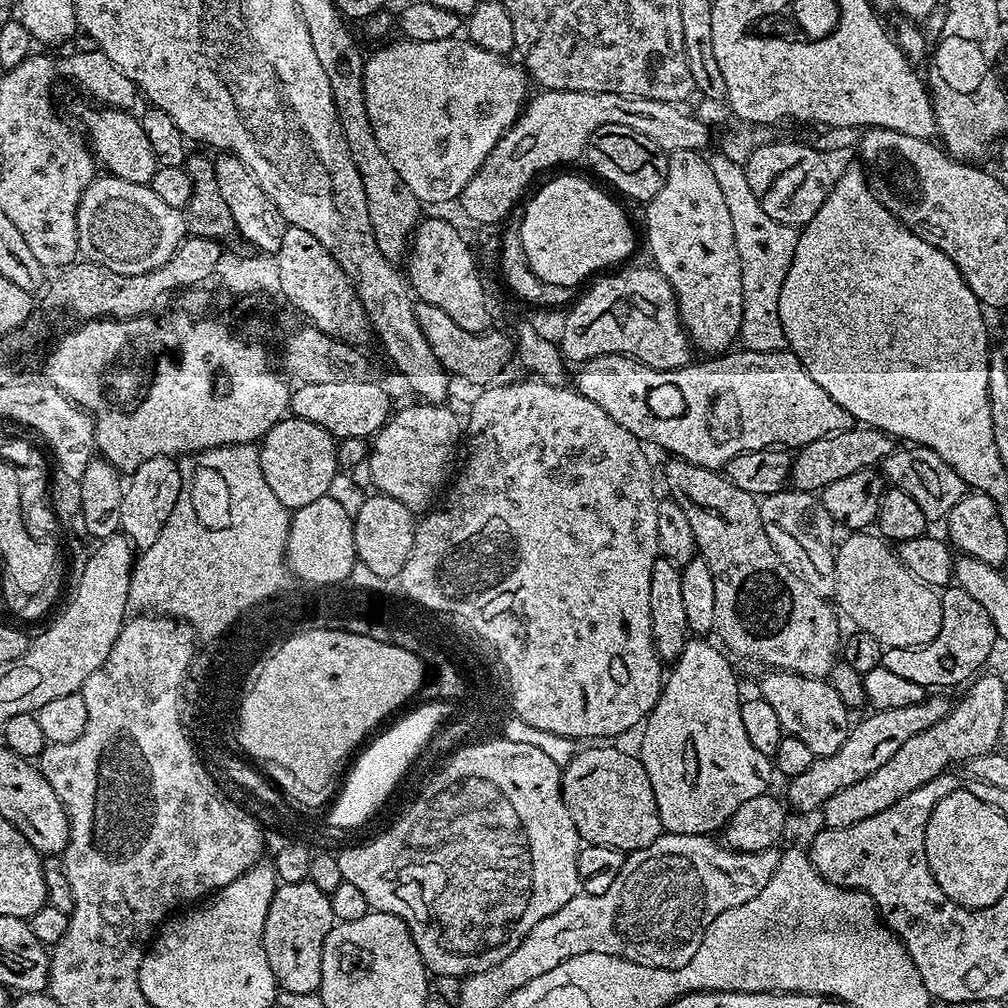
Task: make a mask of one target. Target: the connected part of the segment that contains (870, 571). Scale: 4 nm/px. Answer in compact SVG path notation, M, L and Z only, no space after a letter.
M868 534L849 535L852 537L845 544L843 541L836 549L834 600L839 611L843 615L845 612L857 624L855 627L859 631L873 635L884 648L921 648L923 644L938 638L938 630L942 626L942 606L939 595L921 580L914 578L914 574L901 562L899 555L893 549L891 552L888 549L891 547L879 535L864 535Z

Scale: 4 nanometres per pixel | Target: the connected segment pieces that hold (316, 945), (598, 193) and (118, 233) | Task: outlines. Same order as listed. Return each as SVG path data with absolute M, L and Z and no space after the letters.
M309 880L280 884L277 887L272 905L264 927L264 949L266 958L276 975L277 985L283 991L293 991L294 994L319 993L322 982L322 950L326 938L332 933L337 923L336 915L332 912L332 897L329 893L318 890Z
M556 176L531 193L532 201L523 205L520 237L530 270L538 278L575 289L587 276L595 277L631 254L636 244L632 224L600 188L580 176Z
M107 174L97 175L80 195L76 229L79 255L87 263L114 270L114 274L146 274L160 268L190 232L187 215L179 208L166 206L152 187Z

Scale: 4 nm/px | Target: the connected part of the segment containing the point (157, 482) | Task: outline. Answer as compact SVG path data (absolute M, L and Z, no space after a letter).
M169 456L150 458L140 463L127 479L119 508L119 527L137 549L143 550L154 544L170 512L174 510L184 485L184 477L182 478L177 464L179 463Z

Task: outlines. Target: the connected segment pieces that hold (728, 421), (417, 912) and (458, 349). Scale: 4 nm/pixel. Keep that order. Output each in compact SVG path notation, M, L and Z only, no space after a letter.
M729 350L723 354L713 355L711 358L704 358L701 364L697 362L689 363L686 368L675 368L674 370L658 370L646 366L642 362L638 362L633 356L623 356L622 354L602 354L598 358L590 358L583 361L579 365L580 368L576 372L576 381L574 387L586 398L590 398L590 402L602 406L602 410L606 410L606 414L610 414L610 418L614 418L614 422L618 422L618 426L623 426L626 430L630 430L630 434L634 434L634 438L638 438L645 445L657 444L660 448L665 448L675 459L685 460L687 464L694 466L702 466L703 468L723 469L724 465L730 462L730 458L734 458L738 454L746 454L750 450L766 450L767 448L778 448L783 446L788 450L799 450L807 446L810 442L818 442L818 438L826 438L827 436L836 436L840 432L846 432L854 427L852 415L842 406L838 406L838 402L834 402L834 398L830 398L830 394L826 394L826 390L822 390L822 386L818 386L818 382L814 382L814 378L810 378L810 374L806 374L806 366L802 366L802 362L790 350L783 352L750 352L747 350Z
M503 738L497 740L484 740L481 744L465 743L463 746L457 747L455 751L447 757L448 760L436 772L436 777L425 786L420 792L420 797L401 814L396 820L396 828L388 828L381 836L376 836L373 840L368 840L365 844L356 844L353 848L348 848L345 852L339 853L340 865L342 866L342 874L344 875L344 883L350 886L358 886L358 890L362 890L363 896L366 898L369 909L385 912L386 914L394 914L398 918L402 918L402 922L406 922L406 926L412 931L414 942L418 946L418 954L422 954L424 965L427 966L429 973L440 976L457 976L463 978L465 976L473 976L482 970L490 970L490 966L498 966L498 962L502 962L502 958L510 958L510 954L514 954L514 950L518 950L518 946L526 938L526 934L530 934L530 930L534 930L534 926L538 926L538 922L542 922L542 918L550 918L558 910L562 910L562 906L566 906L566 902L570 902L573 898L581 895L580 879L578 878L578 854L582 847L580 834L575 828L574 818L571 817L570 810L564 801L561 792L561 769L546 754L542 754L542 750L537 750L535 746L525 746L523 742L510 742Z
M417 303L416 317L418 326L422 326L422 334L426 334L426 342L430 342L438 362L444 367L444 371L453 377L461 376L462 379L469 380L472 384L488 386L499 377L496 375L511 360L513 363L514 340L509 333L507 336L504 332L496 332L497 330L482 333L462 330L462 326L458 326L458 322L454 322L454 318L450 318L450 314L438 310L438 306L429 304Z

